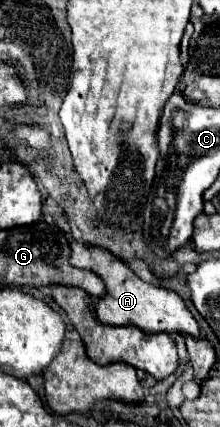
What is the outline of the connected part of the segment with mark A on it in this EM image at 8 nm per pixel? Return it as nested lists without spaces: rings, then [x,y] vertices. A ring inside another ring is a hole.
[[[75,240],[69,242],[71,248],[71,264],[77,268],[87,268],[95,272],[105,282],[105,294],[95,302],[97,320],[109,326],[139,326],[147,334],[157,332],[183,332],[191,336],[199,336],[199,324],[187,310],[185,302],[171,290],[153,286],[143,282],[133,270],[127,268],[123,260],[113,256],[109,250],[91,244],[79,244]]]

